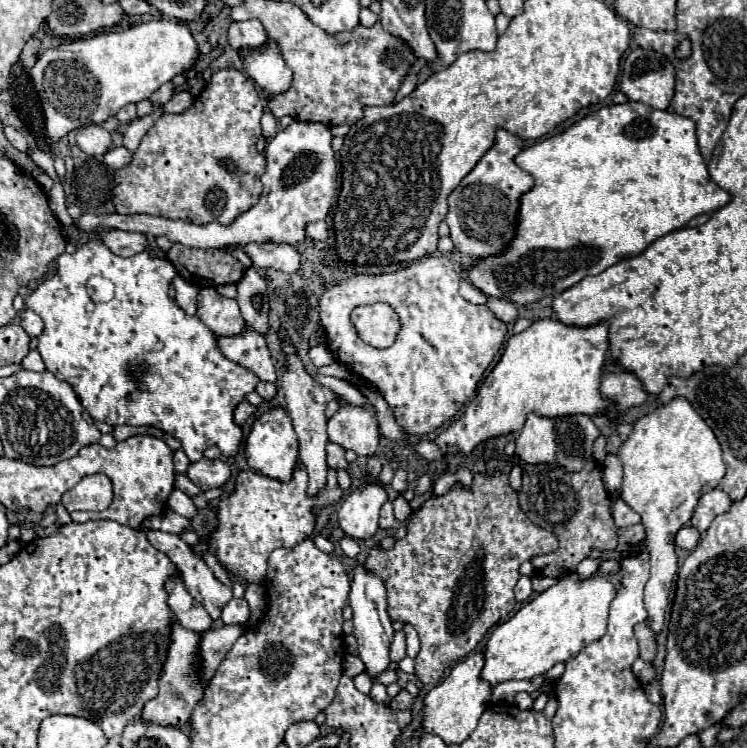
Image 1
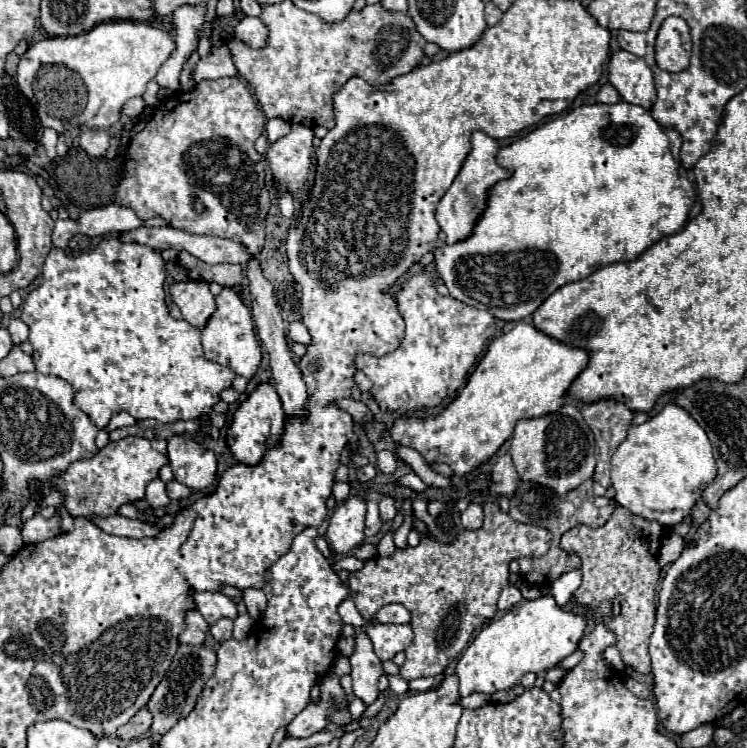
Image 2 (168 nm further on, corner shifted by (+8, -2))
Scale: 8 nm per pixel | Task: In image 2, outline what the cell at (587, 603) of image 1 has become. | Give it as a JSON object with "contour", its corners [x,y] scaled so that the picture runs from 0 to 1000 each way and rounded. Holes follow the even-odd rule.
{"contour":[[[723,797],[701,805],[704,807],[691,807],[669,829],[645,840],[632,861],[618,872],[610,888],[616,930],[627,930],[632,925],[661,928],[667,922],[688,920],[704,898],[731,898],[774,866],[784,840],[784,826],[779,821],[758,818],[744,810],[739,797]]]}

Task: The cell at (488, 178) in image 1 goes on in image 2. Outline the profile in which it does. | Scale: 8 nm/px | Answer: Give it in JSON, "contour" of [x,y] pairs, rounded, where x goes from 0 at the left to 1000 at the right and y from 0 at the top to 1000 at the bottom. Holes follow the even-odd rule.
{"contour":[[[635,176],[629,193],[632,193],[632,198],[629,198],[610,241],[597,254],[597,259],[592,262],[592,267],[586,270],[586,281],[584,281],[584,294],[586,294],[589,305],[597,310],[597,324],[600,326],[616,324],[618,318],[629,316],[629,307],[635,305],[635,297],[645,289],[645,281],[651,278],[651,262],[653,262],[651,257],[656,254],[656,249],[661,249],[664,243],[677,241],[683,235],[680,227],[675,227],[672,222],[664,219],[667,190],[661,184],[656,184],[648,176]]]}

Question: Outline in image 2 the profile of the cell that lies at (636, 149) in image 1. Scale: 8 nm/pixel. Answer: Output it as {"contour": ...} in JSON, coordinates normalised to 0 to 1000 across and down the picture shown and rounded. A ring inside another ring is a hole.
{"contour":[[[835,134],[827,139],[787,139],[787,142],[776,142],[758,152],[744,155],[742,160],[715,171],[701,184],[685,190],[677,198],[669,198],[669,206],[664,206],[669,211],[664,211],[664,217],[683,230],[683,238],[677,238],[675,243],[664,243],[653,254],[651,281],[637,294],[635,307],[624,321],[616,321],[613,326],[605,326],[605,329],[602,326],[584,329],[584,334],[581,334],[584,366],[589,369],[589,374],[594,377],[594,382],[600,385],[605,398],[610,398],[632,412],[653,414],[664,428],[691,430],[691,428],[701,428],[701,425],[712,422],[715,414],[750,382],[787,372],[790,366],[795,366],[798,361],[803,361],[806,356],[814,356],[819,350],[851,348],[873,326],[878,326],[881,321],[886,321],[897,313],[905,313],[916,305],[918,294],[921,294],[921,283],[929,273],[929,251],[926,251],[926,243],[921,241],[918,227],[913,227],[913,219],[910,219],[910,195],[913,195],[913,182],[905,174],[884,168],[870,155],[867,147],[862,147],[859,142],[841,139]]]}

